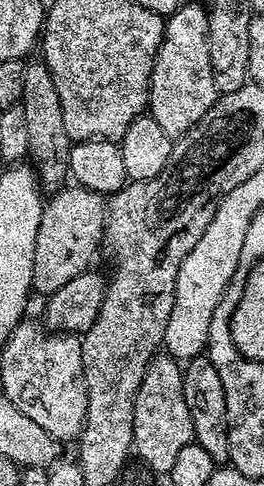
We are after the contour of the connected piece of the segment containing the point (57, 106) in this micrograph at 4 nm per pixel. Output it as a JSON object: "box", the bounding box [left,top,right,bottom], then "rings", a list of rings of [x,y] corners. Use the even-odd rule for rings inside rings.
{"box":[21,59,73,190],"rings":[[[42,59],[28,60],[25,64],[25,87],[21,104],[25,111],[25,123],[29,123],[29,157],[37,166],[37,180],[44,190],[58,190],[69,177],[67,156],[73,142],[65,131],[61,99],[57,99],[53,75],[49,75],[49,67]]]}

